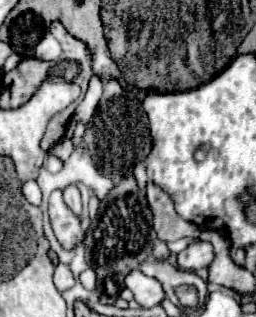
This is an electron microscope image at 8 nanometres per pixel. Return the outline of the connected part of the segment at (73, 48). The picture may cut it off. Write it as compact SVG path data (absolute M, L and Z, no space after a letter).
M54 22L54 26L50 26L50 30L54 32L54 38L62 44L62 62L78 62L78 74L74 76L74 82L78 86L88 86L88 80L92 78L92 68L90 68L90 54L86 50L84 42L78 42L76 38L70 38L70 34L66 34L66 30L62 30L62 26L58 26L58 22Z

